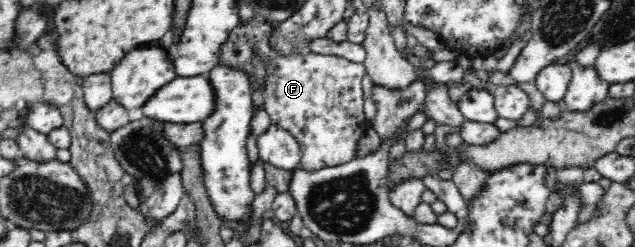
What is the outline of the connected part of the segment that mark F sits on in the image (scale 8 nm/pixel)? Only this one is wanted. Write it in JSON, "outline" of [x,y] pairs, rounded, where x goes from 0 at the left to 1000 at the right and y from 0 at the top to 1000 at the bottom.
{"outline":[[[494,211],[454,231],[431,223],[424,247],[414,429],[428,502],[469,567],[472,680],[498,692],[539,668],[557,640],[564,563],[580,518],[570,364],[570,320],[576,304],[572,259],[531,223]]]}

